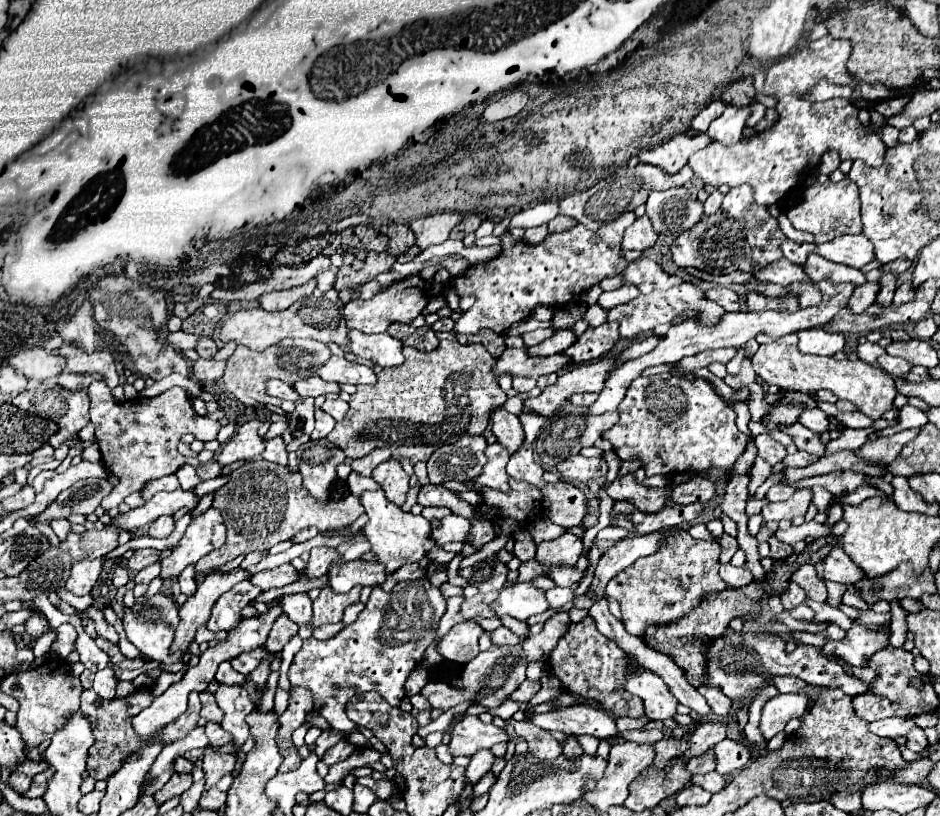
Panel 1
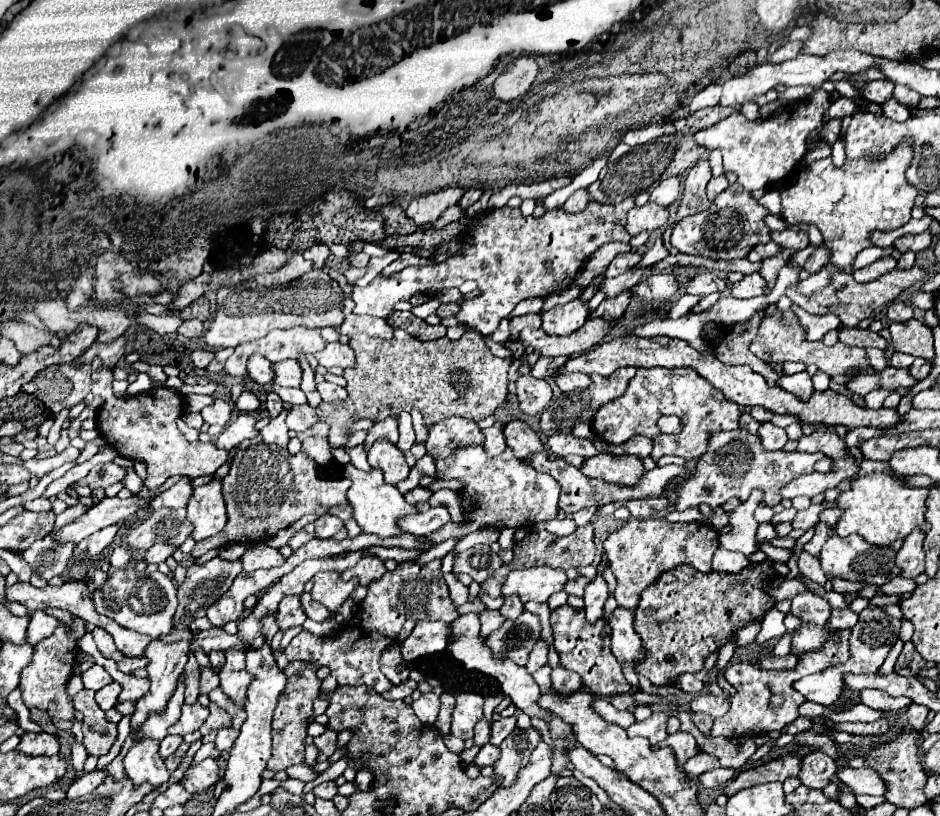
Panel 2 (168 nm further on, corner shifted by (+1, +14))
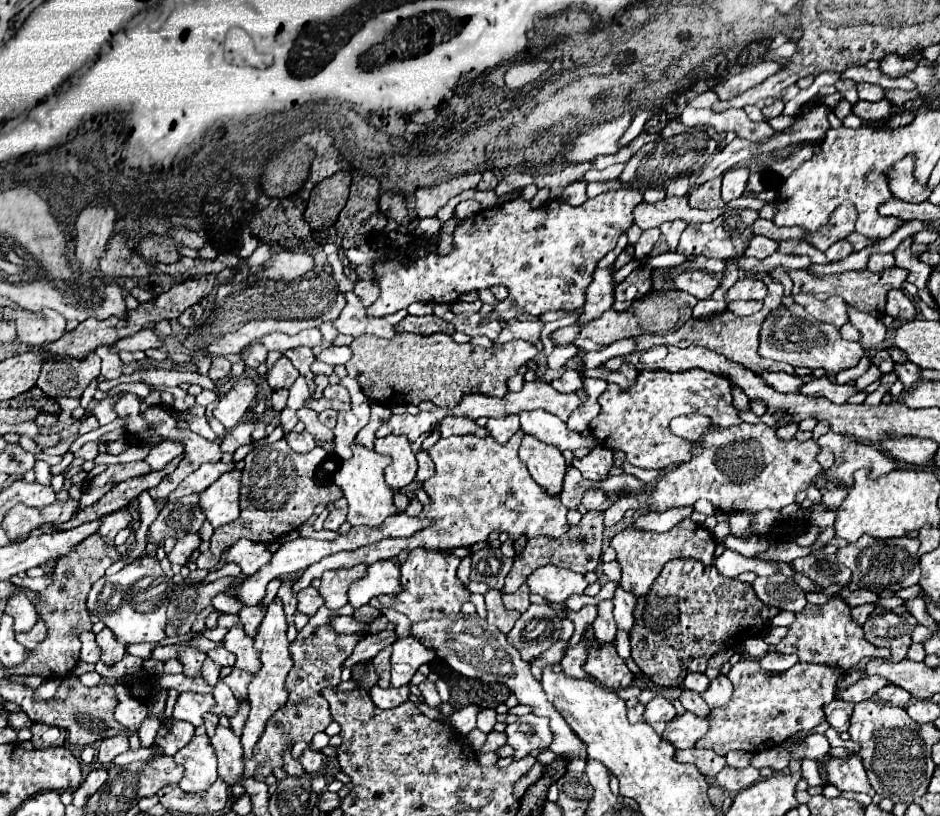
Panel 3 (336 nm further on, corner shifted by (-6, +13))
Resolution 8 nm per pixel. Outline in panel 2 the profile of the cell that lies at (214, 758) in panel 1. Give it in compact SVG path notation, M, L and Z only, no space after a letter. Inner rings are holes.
M210 702L210 716L208 716L208 720L204 722L204 726L200 728L200 732L202 734L208 734L208 732L212 732L212 730L222 730L222 728L230 728L230 716L222 710L222 708L218 708L216 704L212 704Z

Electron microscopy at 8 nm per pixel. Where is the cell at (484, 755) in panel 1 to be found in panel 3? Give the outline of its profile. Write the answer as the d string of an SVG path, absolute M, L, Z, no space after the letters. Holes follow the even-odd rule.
M481 709L477 715L477 729L481 729L483 733L491 733L493 725L497 723L495 717L497 717L495 709Z

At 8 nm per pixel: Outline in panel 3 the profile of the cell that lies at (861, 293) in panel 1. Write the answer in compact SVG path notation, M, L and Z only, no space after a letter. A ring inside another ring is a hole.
M873 253L873 255L869 255L869 263L867 263L869 271L881 273L889 267L893 267L893 253Z

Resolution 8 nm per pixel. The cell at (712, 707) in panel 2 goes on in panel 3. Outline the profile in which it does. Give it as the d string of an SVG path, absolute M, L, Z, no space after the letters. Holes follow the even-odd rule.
M721 673L719 677L715 677L709 685L709 689L701 695L705 699L705 703L709 707L715 707L715 705L727 705L729 699L731 699L731 693L733 693L733 685L731 681Z

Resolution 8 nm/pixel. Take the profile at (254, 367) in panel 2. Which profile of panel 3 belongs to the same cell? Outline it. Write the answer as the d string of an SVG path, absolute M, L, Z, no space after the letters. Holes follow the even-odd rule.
M251 343L247 349L249 349L249 353L245 353L245 351L239 353L241 361L245 361L247 367L259 367L261 363L265 363L267 349L263 349L259 343Z

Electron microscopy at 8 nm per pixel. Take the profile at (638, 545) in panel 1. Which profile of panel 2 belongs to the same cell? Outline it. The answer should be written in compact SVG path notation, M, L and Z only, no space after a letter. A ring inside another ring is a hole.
M606 556L602 558L602 562L598 564L598 572L596 572L596 576L590 580L590 584L586 586L586 590L584 590L584 610L586 610L586 620L588 622L596 622L596 620L600 620L602 618L602 608L604 608L604 602L606 602L606 598L608 598L608 584L606 584L606 580L604 580L604 574L602 574L602 570L608 566L608 560L606 560Z

